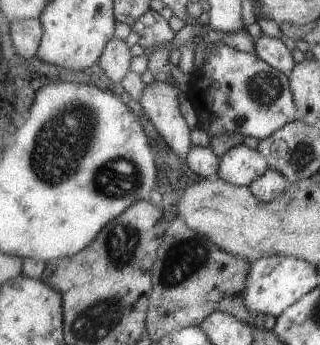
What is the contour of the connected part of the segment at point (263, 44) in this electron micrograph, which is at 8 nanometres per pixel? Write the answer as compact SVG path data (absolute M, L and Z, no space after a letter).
M262 34L258 40L254 42L255 53L270 66L281 70L290 75L296 66L296 60L292 56L292 52L288 50L288 46L282 42L281 38L270 37Z

